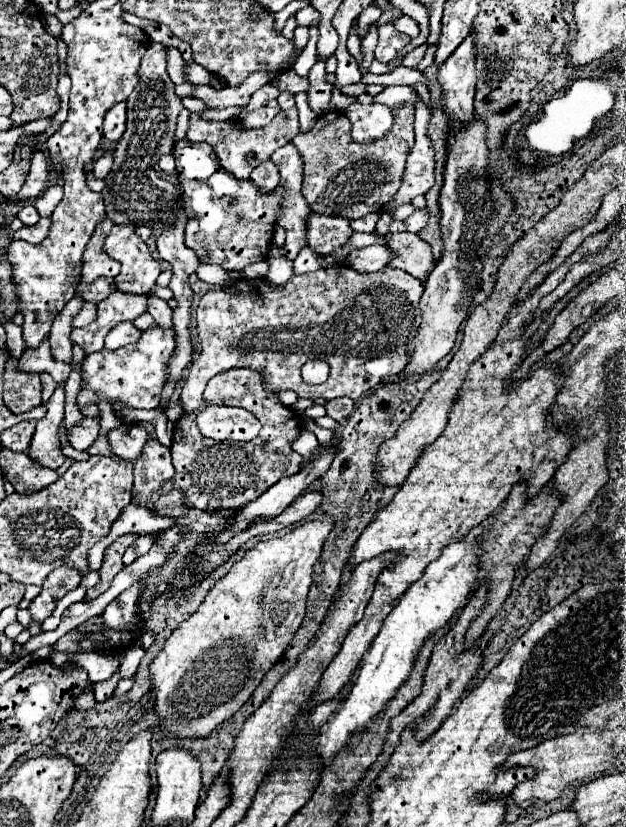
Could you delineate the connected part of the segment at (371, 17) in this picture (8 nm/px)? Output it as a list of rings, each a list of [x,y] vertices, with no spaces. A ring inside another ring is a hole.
[[[370,4],[358,17],[357,25],[360,38],[362,38],[368,30],[372,22],[378,20],[378,6]]]

